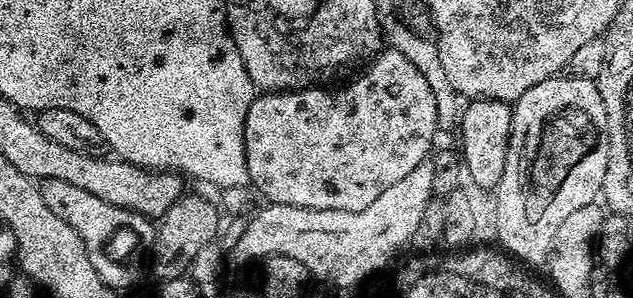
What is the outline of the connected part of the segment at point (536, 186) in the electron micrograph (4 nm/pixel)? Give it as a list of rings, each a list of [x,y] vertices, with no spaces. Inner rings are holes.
[[[557,75],[547,77],[542,83],[530,87],[526,95],[522,95],[512,105],[512,130],[510,131],[510,143],[506,151],[506,167],[502,171],[502,179],[497,183],[494,190],[496,196],[496,233],[500,236],[500,241],[505,250],[517,262],[525,263],[529,261],[532,265],[543,266],[548,259],[550,243],[554,243],[554,235],[558,231],[558,226],[563,223],[573,211],[578,211],[581,207],[593,204],[601,196],[604,180],[606,179],[606,163],[608,162],[608,116],[606,115],[606,103],[602,103],[600,86],[593,78],[577,77],[575,75]]]

